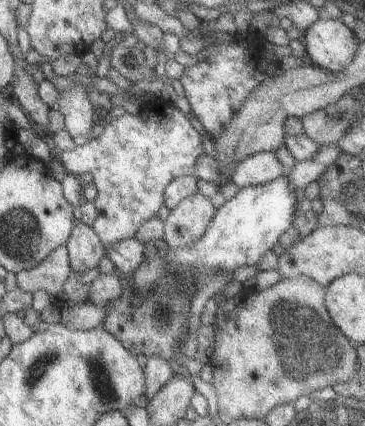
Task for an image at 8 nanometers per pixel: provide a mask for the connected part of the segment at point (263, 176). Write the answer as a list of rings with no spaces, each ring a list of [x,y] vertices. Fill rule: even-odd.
[[[275,152],[253,153],[238,161],[230,175],[230,181],[238,189],[262,185],[280,177],[286,169],[276,159]]]

